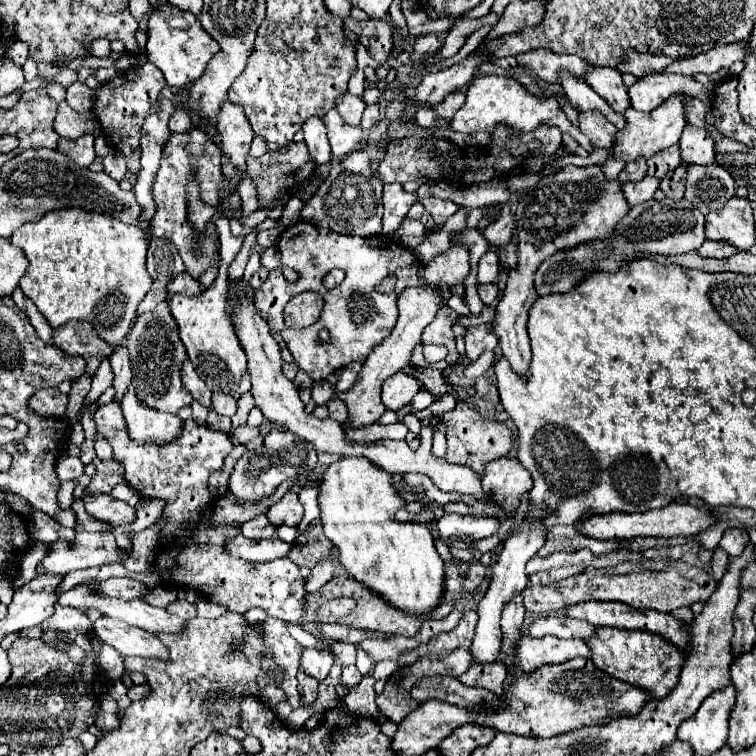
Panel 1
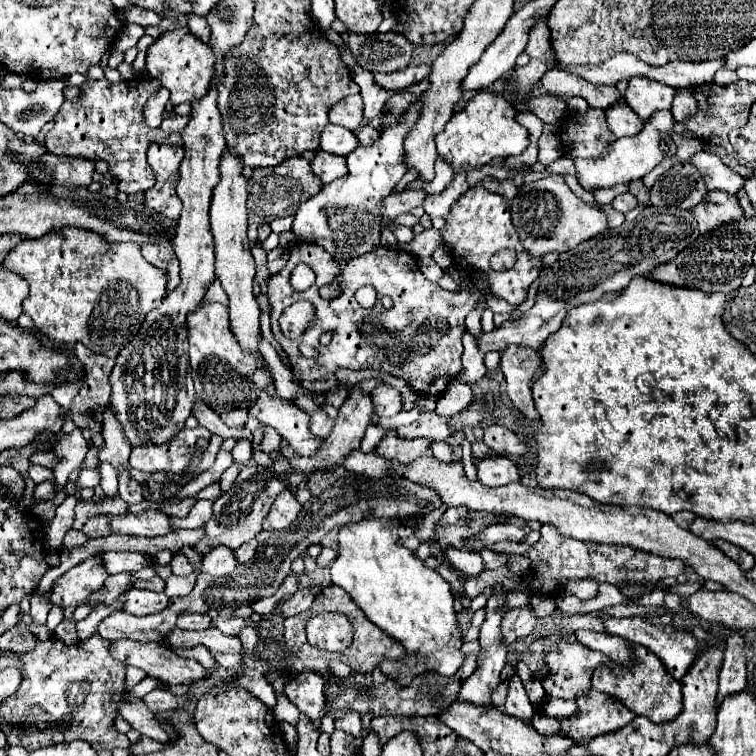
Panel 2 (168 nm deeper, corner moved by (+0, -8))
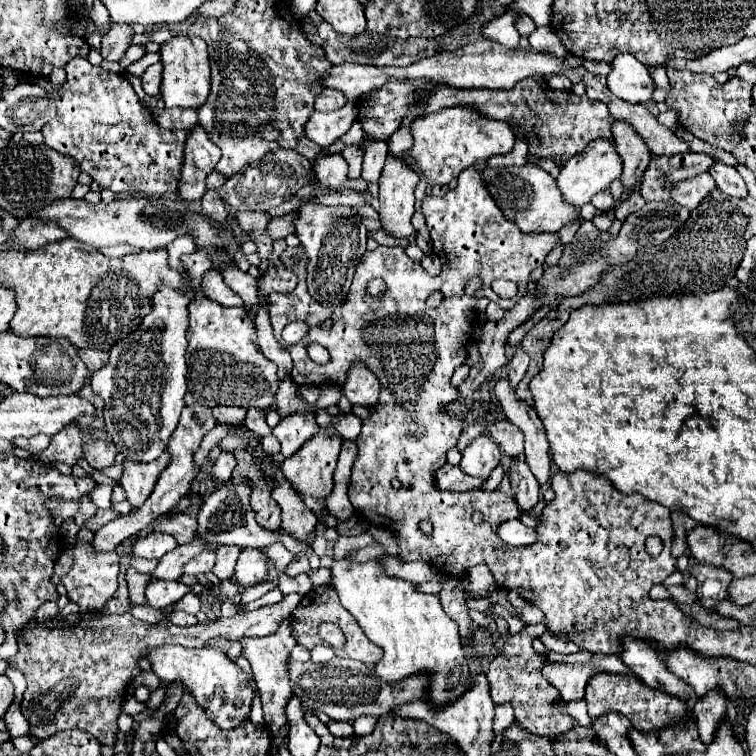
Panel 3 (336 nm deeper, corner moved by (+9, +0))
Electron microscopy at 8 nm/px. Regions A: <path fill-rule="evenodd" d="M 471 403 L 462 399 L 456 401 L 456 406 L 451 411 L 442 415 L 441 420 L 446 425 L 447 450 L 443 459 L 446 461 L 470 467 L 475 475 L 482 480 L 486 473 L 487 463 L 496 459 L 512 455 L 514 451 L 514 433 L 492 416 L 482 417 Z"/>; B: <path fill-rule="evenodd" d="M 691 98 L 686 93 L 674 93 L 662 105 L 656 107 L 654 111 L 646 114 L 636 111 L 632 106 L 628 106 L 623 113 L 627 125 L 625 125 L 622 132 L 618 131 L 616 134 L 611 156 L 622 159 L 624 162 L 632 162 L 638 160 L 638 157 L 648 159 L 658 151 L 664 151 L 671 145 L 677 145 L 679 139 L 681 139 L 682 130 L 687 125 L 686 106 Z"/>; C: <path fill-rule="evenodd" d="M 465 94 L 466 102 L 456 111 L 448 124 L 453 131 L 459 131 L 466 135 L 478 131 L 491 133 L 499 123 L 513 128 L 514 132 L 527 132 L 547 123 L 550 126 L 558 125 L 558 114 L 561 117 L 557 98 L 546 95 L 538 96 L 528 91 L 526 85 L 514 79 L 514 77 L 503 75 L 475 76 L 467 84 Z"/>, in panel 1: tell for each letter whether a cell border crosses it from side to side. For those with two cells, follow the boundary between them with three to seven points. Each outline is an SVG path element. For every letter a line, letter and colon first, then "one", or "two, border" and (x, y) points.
A: one
B: one
C: one

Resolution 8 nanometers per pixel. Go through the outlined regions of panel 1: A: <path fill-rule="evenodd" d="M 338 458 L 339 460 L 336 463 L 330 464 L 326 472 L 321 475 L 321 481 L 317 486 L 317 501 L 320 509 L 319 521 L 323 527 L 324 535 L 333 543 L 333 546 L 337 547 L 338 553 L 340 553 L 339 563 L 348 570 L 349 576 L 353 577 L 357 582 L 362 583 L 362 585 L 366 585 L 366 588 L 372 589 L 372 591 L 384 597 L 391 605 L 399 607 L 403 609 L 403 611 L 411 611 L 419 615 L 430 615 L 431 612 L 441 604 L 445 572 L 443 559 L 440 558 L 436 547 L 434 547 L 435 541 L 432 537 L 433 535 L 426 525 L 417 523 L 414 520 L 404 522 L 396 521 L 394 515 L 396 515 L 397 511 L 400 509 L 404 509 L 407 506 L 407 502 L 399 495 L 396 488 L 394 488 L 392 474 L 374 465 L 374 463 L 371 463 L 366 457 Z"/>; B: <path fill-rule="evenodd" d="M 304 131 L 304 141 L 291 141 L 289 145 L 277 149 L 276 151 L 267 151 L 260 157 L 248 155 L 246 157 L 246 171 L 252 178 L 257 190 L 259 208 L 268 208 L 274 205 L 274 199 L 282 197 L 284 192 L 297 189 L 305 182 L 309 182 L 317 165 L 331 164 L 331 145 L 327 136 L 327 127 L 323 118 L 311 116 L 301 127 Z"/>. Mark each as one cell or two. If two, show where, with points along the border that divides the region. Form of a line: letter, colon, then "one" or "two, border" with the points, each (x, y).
A: one
B: two, border (304, 140), (310, 158), (317, 164)

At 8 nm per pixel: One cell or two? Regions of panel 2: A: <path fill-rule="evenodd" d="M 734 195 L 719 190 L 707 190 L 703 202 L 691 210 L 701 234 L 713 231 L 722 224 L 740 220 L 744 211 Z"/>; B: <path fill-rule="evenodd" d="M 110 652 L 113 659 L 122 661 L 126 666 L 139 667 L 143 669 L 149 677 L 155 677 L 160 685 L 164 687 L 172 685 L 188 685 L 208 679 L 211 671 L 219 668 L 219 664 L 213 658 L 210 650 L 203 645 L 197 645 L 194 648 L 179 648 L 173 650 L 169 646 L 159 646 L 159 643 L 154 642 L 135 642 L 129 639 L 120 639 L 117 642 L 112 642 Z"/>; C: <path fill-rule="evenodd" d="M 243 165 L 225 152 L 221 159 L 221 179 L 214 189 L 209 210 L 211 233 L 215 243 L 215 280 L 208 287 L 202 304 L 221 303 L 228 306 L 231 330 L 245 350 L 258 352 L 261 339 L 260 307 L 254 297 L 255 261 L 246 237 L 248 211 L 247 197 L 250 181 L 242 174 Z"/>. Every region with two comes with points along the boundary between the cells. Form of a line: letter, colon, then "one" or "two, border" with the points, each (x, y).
A: one
B: two, border (174, 650), (185, 658), (194, 658), (210, 671)
C: two, border (215, 278), (227, 294), (228, 305)

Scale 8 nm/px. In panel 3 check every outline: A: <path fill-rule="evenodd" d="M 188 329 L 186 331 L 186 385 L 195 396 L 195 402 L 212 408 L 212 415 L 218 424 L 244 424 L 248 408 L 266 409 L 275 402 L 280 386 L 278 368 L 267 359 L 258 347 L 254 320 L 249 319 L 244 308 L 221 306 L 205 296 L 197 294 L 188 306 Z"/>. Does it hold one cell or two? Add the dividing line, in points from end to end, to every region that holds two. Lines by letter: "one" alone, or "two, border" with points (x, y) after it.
A: two, border (212, 408), (220, 404), (240, 405), (247, 408)

